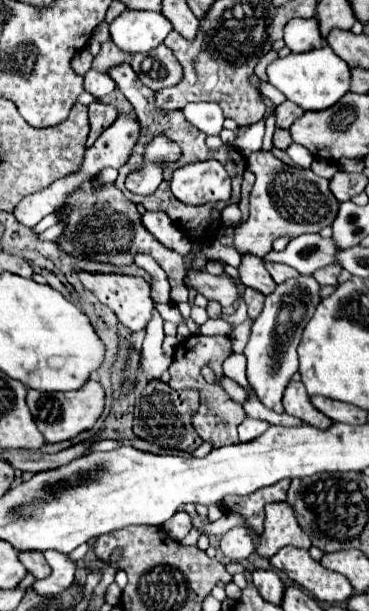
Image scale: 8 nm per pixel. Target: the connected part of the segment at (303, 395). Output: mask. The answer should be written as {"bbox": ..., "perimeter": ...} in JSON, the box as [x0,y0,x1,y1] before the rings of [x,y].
{"bbox":[283,382,333,430],"perimeter":[[[289,382],[287,390],[285,390],[285,396],[283,396],[283,406],[285,406],[285,412],[303,420],[305,424],[313,426],[313,428],[319,428],[319,430],[327,430],[333,422],[321,414],[319,410],[315,410],[309,402],[309,394],[305,390],[305,386],[301,382]]]}

